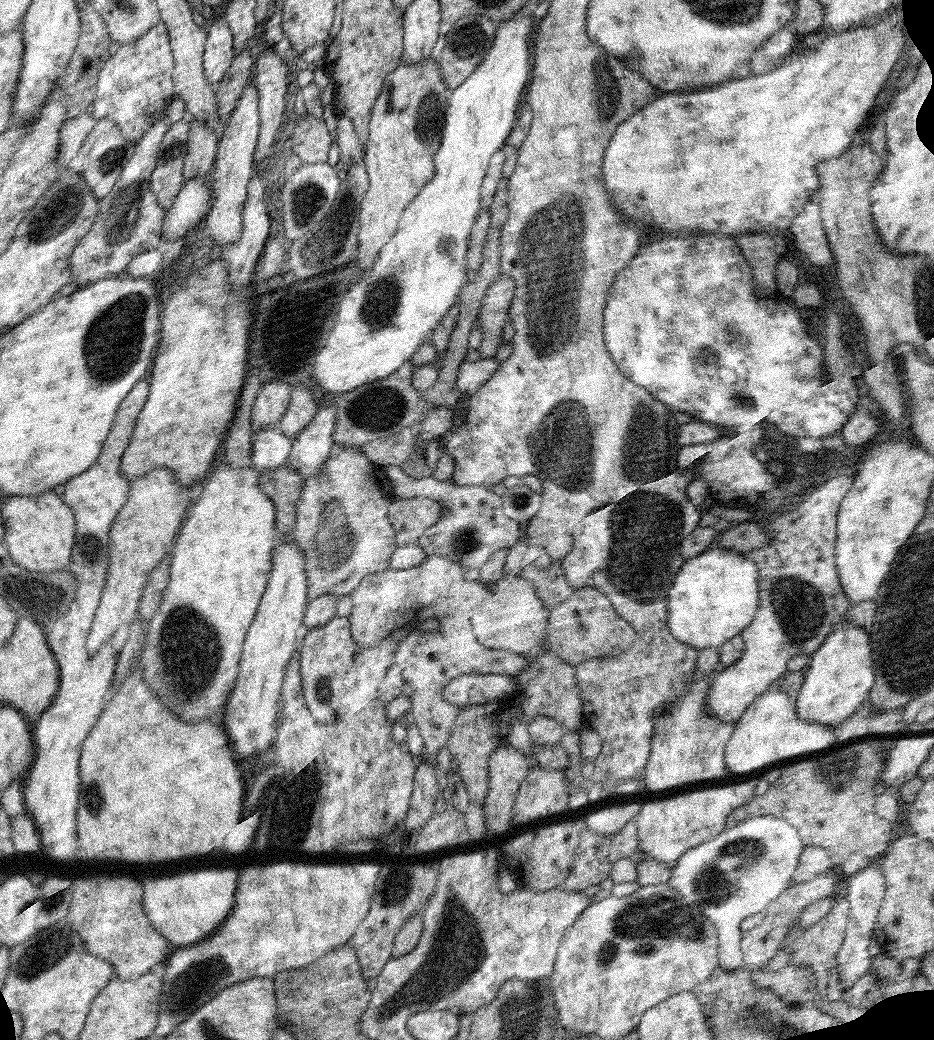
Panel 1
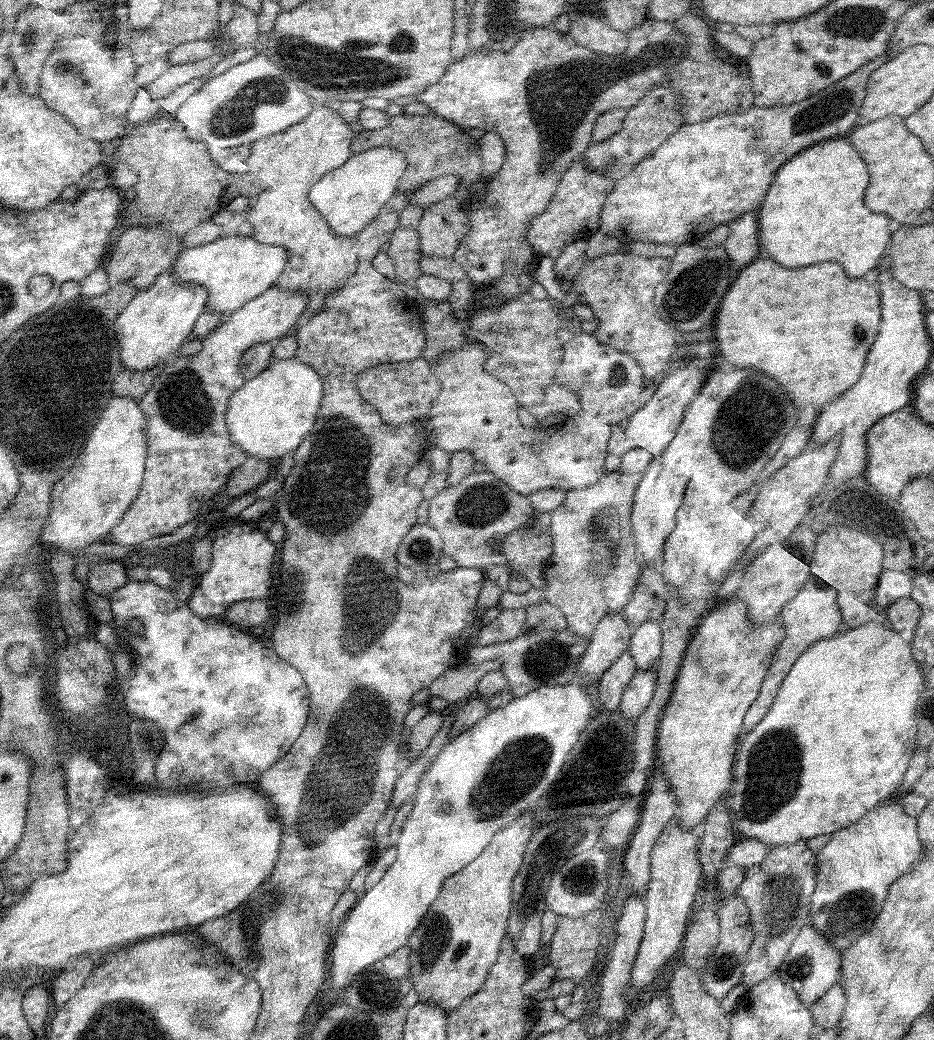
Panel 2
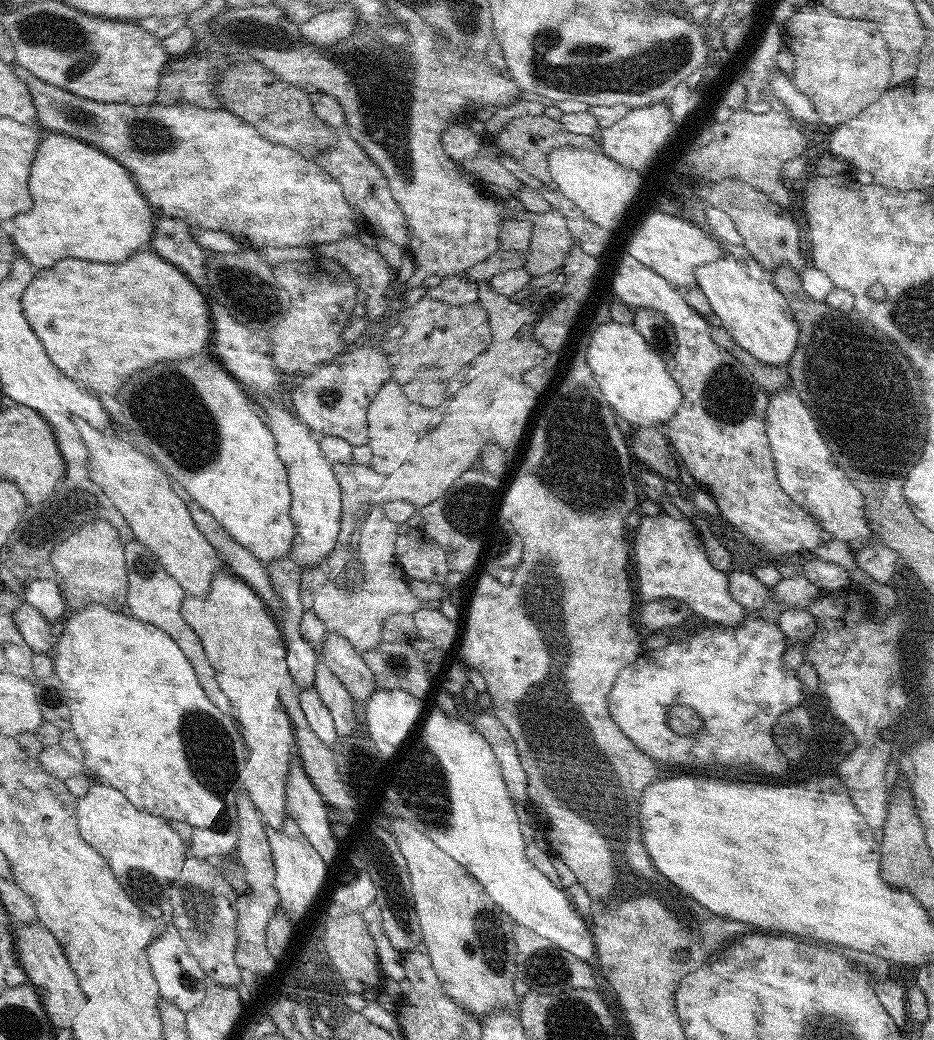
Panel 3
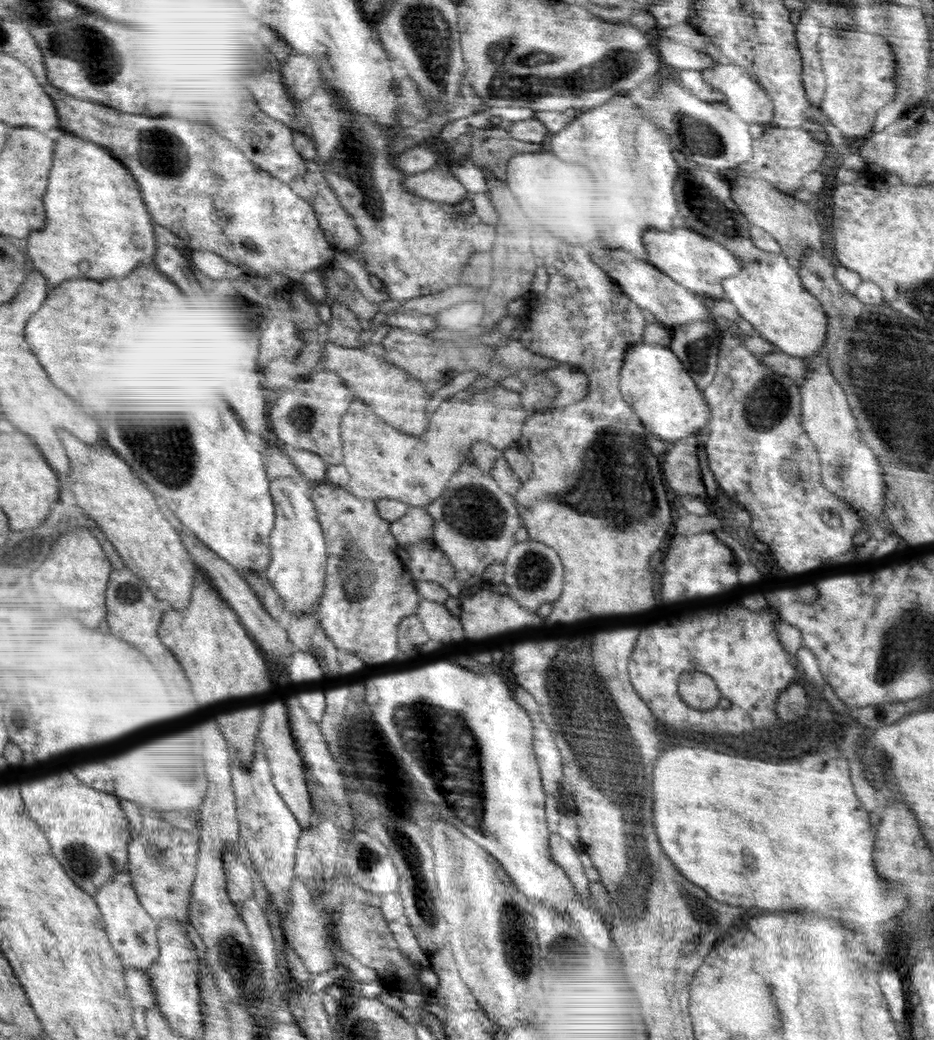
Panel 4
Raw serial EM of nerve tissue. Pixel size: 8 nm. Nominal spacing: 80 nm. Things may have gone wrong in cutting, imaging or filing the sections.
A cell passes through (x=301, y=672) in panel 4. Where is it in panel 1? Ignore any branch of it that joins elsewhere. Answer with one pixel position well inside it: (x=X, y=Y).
(x=270, y=447)

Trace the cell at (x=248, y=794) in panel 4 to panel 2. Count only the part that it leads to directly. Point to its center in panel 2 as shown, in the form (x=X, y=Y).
(x=676, y=875)

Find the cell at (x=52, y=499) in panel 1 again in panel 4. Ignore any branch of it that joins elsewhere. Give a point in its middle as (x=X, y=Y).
(x=72, y=582)

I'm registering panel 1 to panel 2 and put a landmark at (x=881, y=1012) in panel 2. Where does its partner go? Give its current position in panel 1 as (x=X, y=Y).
(x=33, y=132)

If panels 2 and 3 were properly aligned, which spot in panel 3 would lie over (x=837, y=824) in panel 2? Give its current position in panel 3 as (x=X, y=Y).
(x=156, y=808)

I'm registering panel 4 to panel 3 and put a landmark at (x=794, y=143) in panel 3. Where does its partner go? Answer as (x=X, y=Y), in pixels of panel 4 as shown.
(x=818, y=154)

